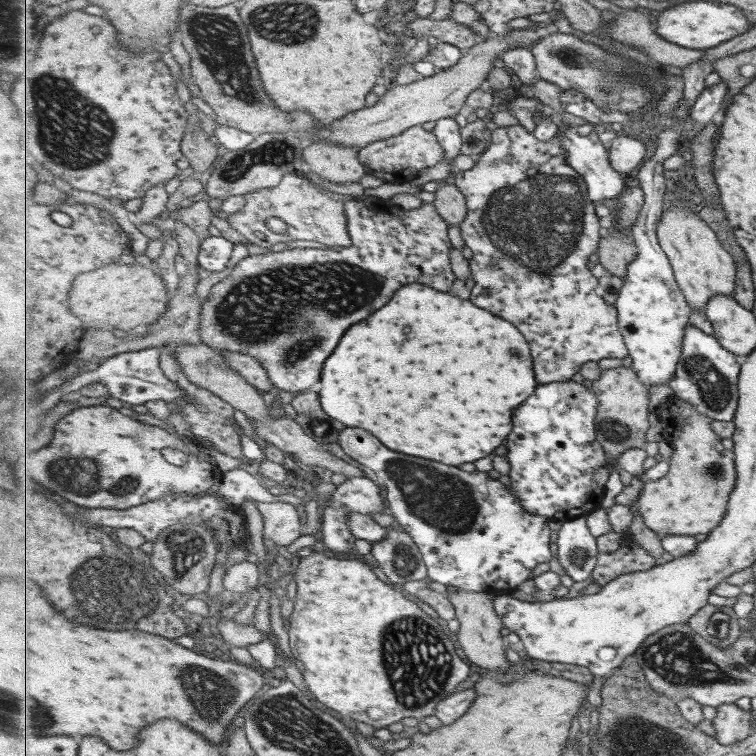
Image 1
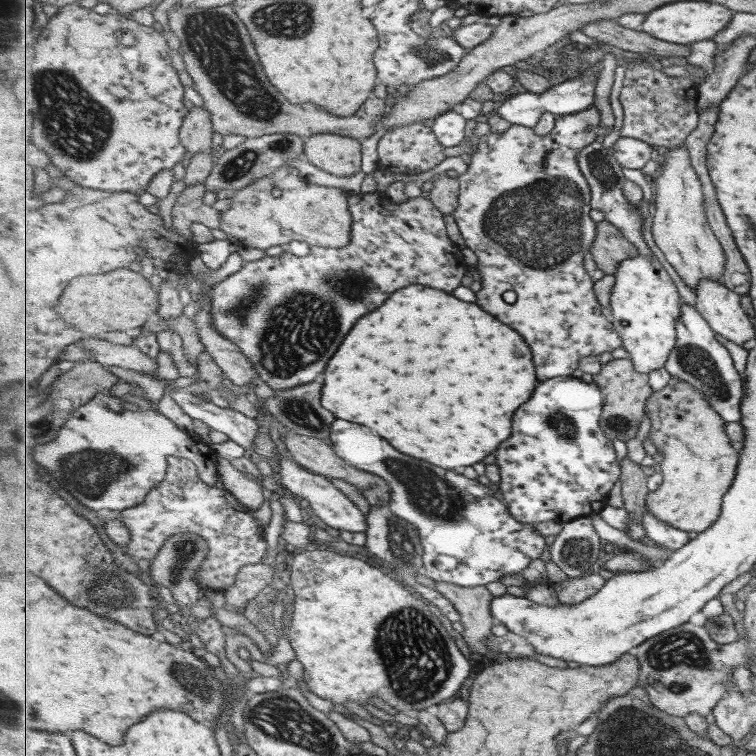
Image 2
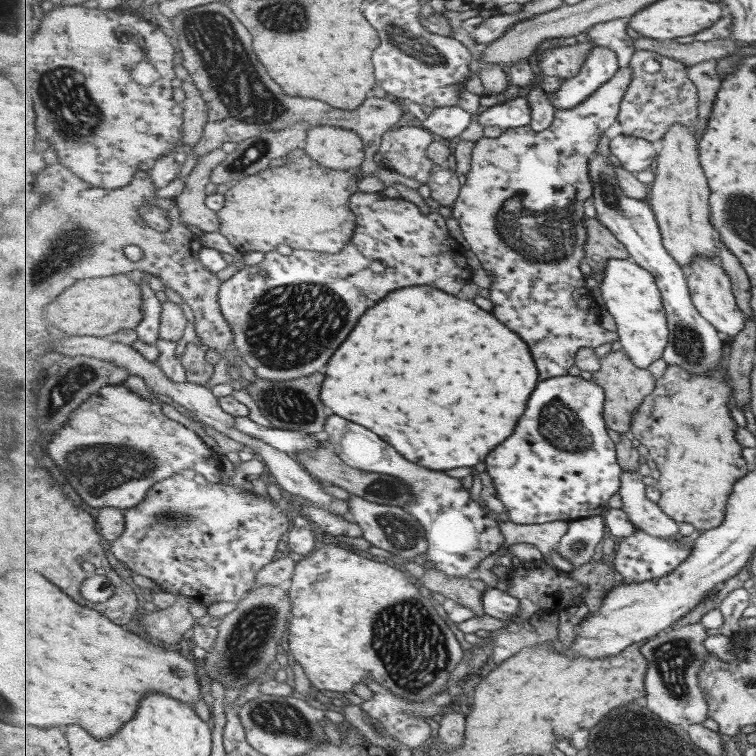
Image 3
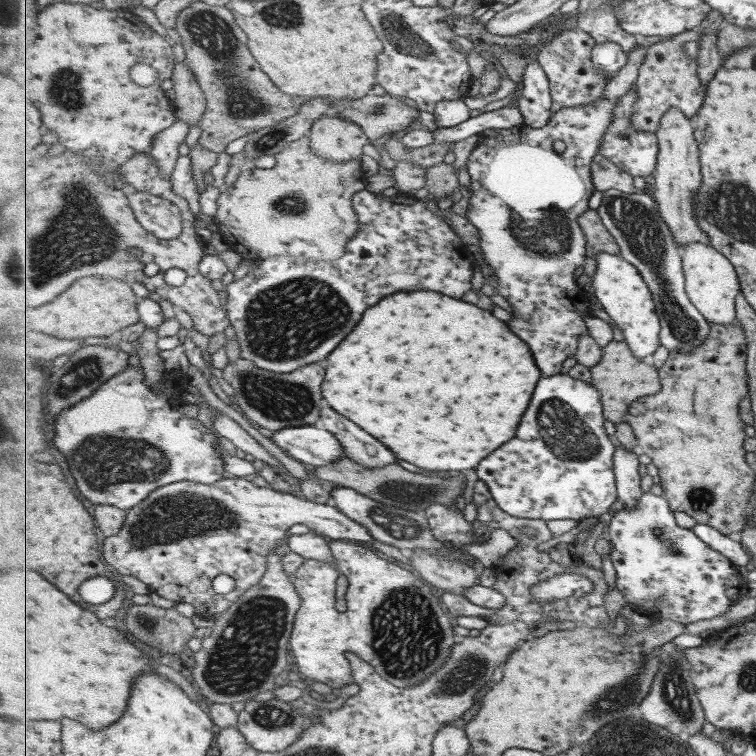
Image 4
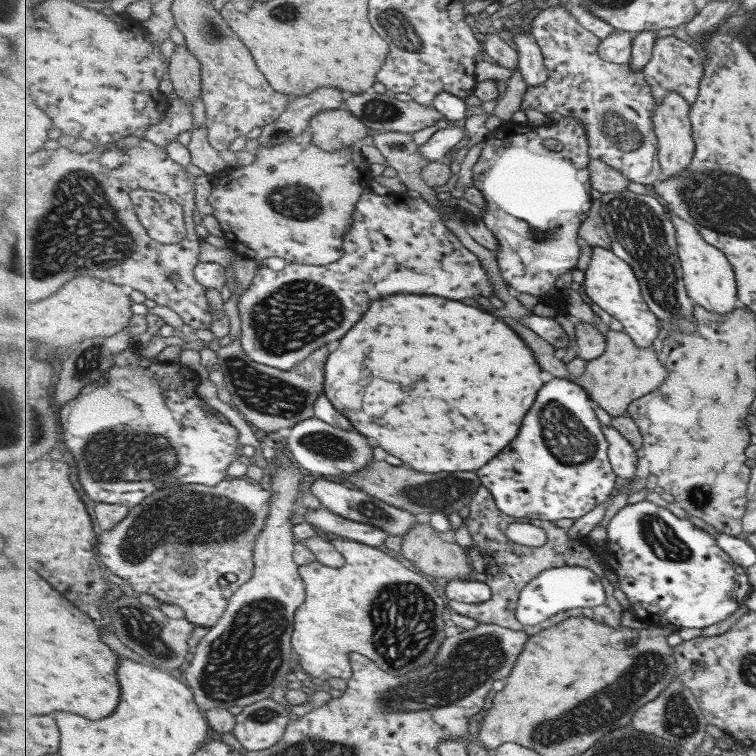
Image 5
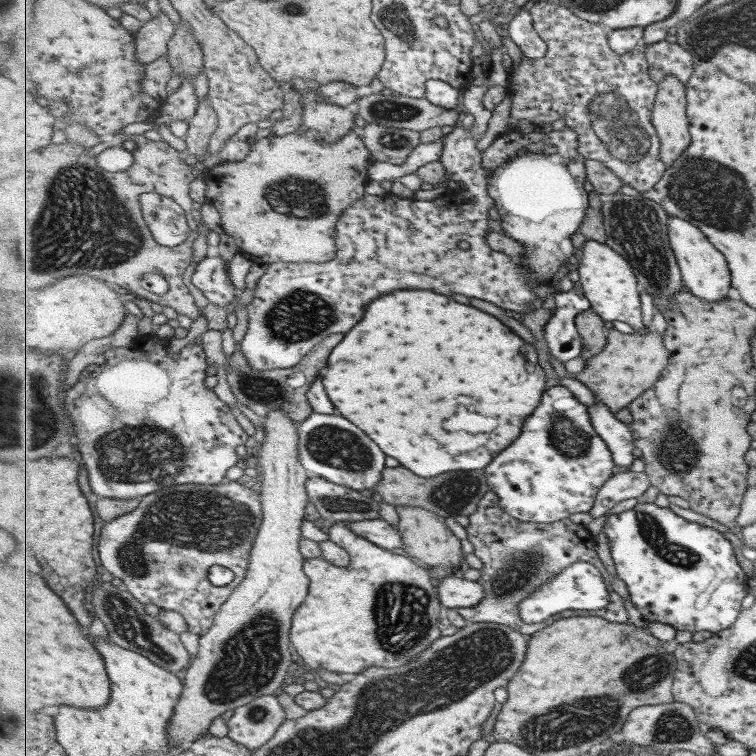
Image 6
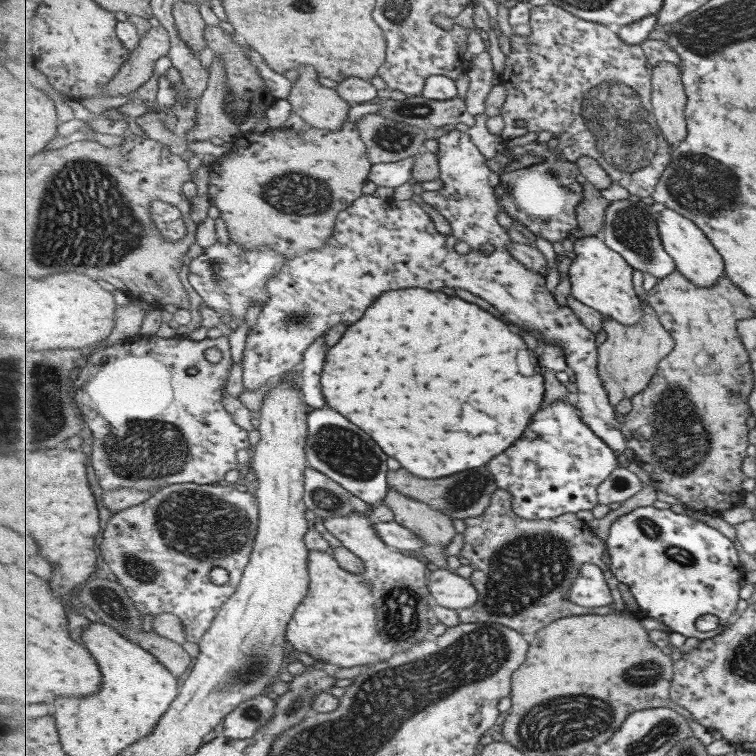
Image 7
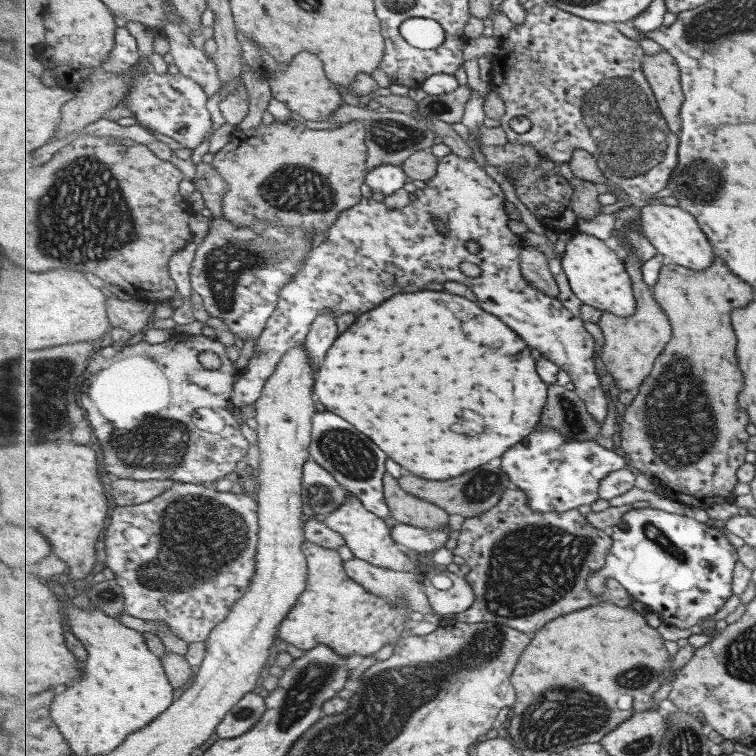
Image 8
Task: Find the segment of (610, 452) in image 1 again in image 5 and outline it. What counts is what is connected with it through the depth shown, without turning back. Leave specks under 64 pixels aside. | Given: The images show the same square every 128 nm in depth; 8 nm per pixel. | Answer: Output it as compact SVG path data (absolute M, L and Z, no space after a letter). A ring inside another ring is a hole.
M505 318L505 320L511 322L511 326L515 326L517 330L521 330L525 342L539 354L539 362L541 362L544 371L557 378L570 378L571 381L585 387L596 404L604 409L612 418L625 415L631 403L656 391L667 380L667 368L663 366L659 353L655 352L651 346L649 348L639 348L634 340L631 339L631 336L626 334L625 330L621 332L609 330L605 336L607 338L606 351L600 358L587 361L583 374L575 377L567 372L567 368L562 361L565 353L563 348L555 349L547 339L543 339L539 334L535 334L532 329L529 330L529 328L521 326L513 318Z

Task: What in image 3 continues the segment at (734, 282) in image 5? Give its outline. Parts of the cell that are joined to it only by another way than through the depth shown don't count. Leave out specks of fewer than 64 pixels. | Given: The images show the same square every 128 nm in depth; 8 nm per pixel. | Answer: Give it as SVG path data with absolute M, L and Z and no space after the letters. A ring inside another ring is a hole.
M696 257L694 265L691 266L688 282L694 305L721 335L734 338L745 328L746 314L739 307L738 298L734 293L734 283L718 259Z

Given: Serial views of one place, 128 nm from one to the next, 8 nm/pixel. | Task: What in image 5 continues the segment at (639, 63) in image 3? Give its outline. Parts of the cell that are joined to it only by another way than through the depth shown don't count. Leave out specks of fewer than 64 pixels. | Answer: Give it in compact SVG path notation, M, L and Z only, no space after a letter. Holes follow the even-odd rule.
M669 35L657 39L652 59L645 65L643 72L645 72L647 82L653 88L653 96L655 96L657 104L661 104L669 92L681 92L693 105L699 96L699 86L705 76L705 66L701 55L693 44L687 44L677 36Z

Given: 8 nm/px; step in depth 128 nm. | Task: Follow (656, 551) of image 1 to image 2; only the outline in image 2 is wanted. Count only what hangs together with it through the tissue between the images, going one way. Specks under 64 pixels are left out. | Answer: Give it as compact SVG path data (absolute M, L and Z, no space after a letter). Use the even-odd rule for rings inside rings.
M627 456L621 462L622 466L622 498L624 507L629 512L631 529L629 536L635 542L643 542L643 538L648 538L647 529L643 525L643 514L648 510L647 497L650 493L648 487L648 477L641 466L633 464Z

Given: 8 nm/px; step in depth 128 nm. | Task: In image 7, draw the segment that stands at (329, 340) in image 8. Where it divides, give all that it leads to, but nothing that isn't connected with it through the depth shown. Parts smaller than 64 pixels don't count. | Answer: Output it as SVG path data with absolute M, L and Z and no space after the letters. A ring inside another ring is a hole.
M319 338L311 350L307 349L303 354L303 362L300 366L302 371L302 392L307 404L314 409L327 408L325 394L321 390L321 372L325 366L325 338Z

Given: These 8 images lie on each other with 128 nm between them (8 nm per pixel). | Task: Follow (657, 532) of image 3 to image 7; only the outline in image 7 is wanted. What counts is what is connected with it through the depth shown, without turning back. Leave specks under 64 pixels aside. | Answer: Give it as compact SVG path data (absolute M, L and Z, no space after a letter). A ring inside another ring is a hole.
M455 129L454 131L443 134L439 139L440 147L437 155L440 161L441 171L441 176L439 178L441 182L443 182L443 187L436 192L426 192L422 196L424 202L428 204L430 208L434 211L438 211L449 222L451 226L451 234L448 236L445 236L445 234L440 235L439 230L435 228L435 222L430 220L429 214L425 212L425 208L421 208L416 205L415 202L410 203L405 200L400 202L397 200L383 200L383 198L378 198L377 196L372 195L364 195L362 198L359 198L358 201L354 203L354 206L347 208L347 210L339 214L334 237L331 237L330 242L325 246L325 248L321 250L312 250L311 253L305 253L303 255L299 254L295 259L289 259L286 265L283 266L282 272L279 273L277 277L271 277L271 282L267 285L267 290L269 290L271 294L271 300L267 301L267 305L263 304L262 310L258 314L252 331L246 338L246 346L242 357L242 380L244 389L249 389L249 391L253 391L253 389L261 389L263 388L263 384L267 384L267 381L271 381L271 378L281 377L284 373L299 369L303 362L303 354L306 353L309 346L311 346L319 336L327 334L327 330L331 330L331 328L333 328L333 326L337 326L339 322L343 322L343 324L347 322L347 326L351 326L351 324L355 324L357 320L361 320L361 318L363 318L363 314L365 314L365 310L367 310L367 308L369 308L369 306L371 306L371 304L381 296L381 294L377 294L377 292L399 290L399 288L427 288L427 290L441 290L441 288L445 288L445 286L447 286L447 288L463 288L463 290L469 290L469 292L473 292L475 296L481 296L483 300L491 302L491 304L493 304L501 314L505 314L511 322L515 322L515 324L519 324L519 326L523 326L523 328L529 328L537 340L543 339L547 344L559 343L559 345L565 349L567 363L569 363L569 367L573 370L576 378L575 386L577 394L575 396L574 403L582 413L582 419L591 427L591 430L594 430L595 434L598 434L599 438L602 438L609 446L611 446L611 448L613 448L613 450L615 450L616 453L625 454L625 450L630 448L629 438L624 433L625 423L621 424L621 422L617 420L617 410L615 412L616 408L613 408L613 404L609 402L607 389L603 384L602 376L599 374L598 348L597 342L595 342L594 332L588 330L580 322L581 320L573 314L572 308L561 306L561 304L559 304L555 294L551 294L551 292L547 290L547 286L545 286L545 275L539 273L539 271L530 271L523 262L515 259L509 252L511 238L509 237L509 234L505 232L505 228L497 222L497 216L499 216L501 212L506 213L505 208L501 204L501 200L499 200L497 196L497 189L499 188L499 185L502 184L503 179L501 174L499 174L499 172L495 172L487 164L486 156L472 141L468 131L462 132L461 130ZM460 240L470 246L470 252L465 256L461 256L461 254L455 250L455 244Z

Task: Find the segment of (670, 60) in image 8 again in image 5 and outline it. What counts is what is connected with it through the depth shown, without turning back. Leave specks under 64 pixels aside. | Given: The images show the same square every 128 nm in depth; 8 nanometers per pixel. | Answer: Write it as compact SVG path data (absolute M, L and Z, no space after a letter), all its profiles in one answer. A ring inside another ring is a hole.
M669 92L665 100L655 110L655 132L658 135L658 157L662 166L662 179L669 179L687 172L693 164L696 144L693 140L694 130L690 119L690 102L681 92Z

